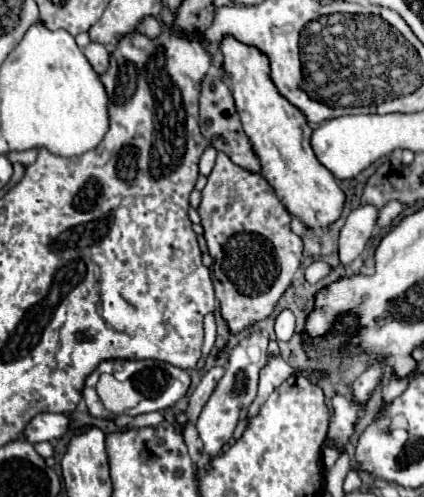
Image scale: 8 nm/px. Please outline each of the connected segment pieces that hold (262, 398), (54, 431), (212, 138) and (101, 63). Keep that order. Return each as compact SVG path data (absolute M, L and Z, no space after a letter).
M270 358L270 360L268 360L268 364L266 364L266 368L262 370L262 376L260 376L258 396L256 396L256 400L252 402L252 406L248 408L248 416L246 416L246 420L242 420L242 422L236 426L236 430L234 430L234 438L242 436L248 418L252 418L252 416L258 412L258 408L266 402L266 398L270 396L270 392L274 392L274 390L276 390L288 376L292 376L294 372L296 372L296 370L294 370L288 362L284 362L282 358Z
M38 414L26 426L24 438L32 444L38 442L52 442L62 438L70 428L70 418L66 414Z
M206 76L202 80L202 90L200 90L200 98L198 98L198 104L200 104L200 132L202 136L208 140L208 144L212 148L216 148L218 152L224 152L234 164L238 164L240 168L252 172L252 174L262 174L262 164L260 164L260 158L258 154L254 152L252 148L252 142L250 138L246 136L246 132L242 130L242 124L240 124L240 116L234 108L234 100L232 100L232 94L230 94L230 88L228 84L222 80L222 78L214 78L214 76Z
M92 42L82 52L88 58L88 62L94 68L94 72L98 72L98 74L106 72L106 68L108 68L108 52L106 52L106 48L102 44L94 44Z

